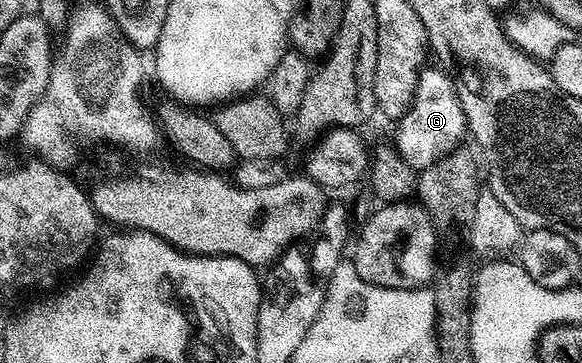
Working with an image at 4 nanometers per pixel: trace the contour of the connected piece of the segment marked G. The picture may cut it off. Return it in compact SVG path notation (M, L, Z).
M423 67L418 76L418 85L414 102L410 105L402 119L397 121L398 133L392 141L399 155L406 159L408 166L421 170L432 166L440 154L455 149L458 139L467 135L466 115L462 109L460 92L454 89L454 84L438 68Z

